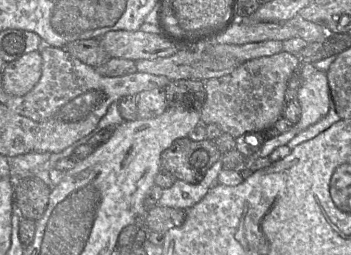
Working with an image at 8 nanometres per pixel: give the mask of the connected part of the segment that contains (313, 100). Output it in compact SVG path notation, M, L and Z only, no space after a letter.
M315 71L300 87L296 99L301 107L299 121L293 127L276 137L265 139L261 148L253 155L244 158L244 168L260 157L266 157L279 146L286 145L299 132L313 125L323 118L331 105L331 94L327 74L324 71Z

